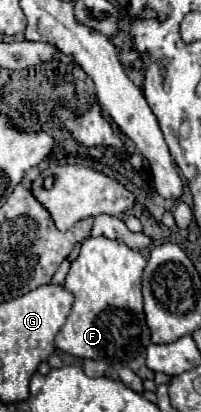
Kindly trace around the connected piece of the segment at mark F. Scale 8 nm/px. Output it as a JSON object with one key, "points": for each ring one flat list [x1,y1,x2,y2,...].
{"points":[[104,237,86,239,64,281,64,287,74,295,74,305,54,345,74,357,88,357,108,365,126,365,138,355,144,355,146,347,152,343,140,283,144,267,146,257,124,243]]}

